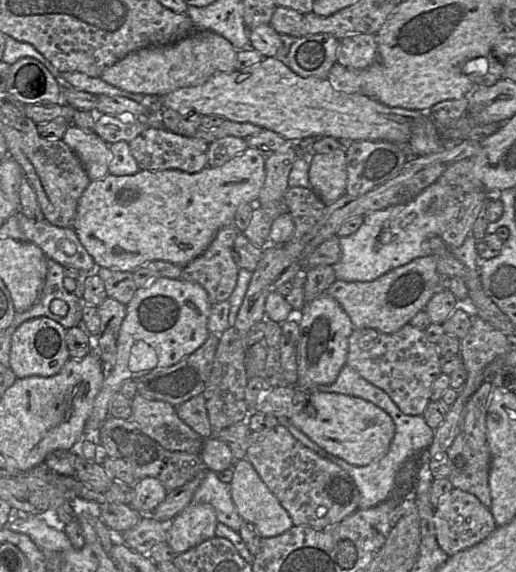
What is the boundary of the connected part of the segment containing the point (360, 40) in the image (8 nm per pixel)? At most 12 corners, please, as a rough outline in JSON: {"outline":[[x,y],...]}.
{"outline":[[376,35],[340,40],[336,63],[363,70],[376,58]]}

